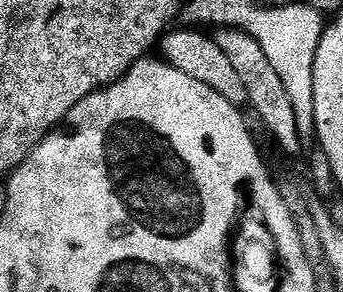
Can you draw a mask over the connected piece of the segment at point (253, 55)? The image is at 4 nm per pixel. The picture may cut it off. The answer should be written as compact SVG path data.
M221 28L215 32L214 38L220 49L234 66L236 74L244 84L247 102L253 107L265 127L276 137L279 147L288 155L296 155L302 149L303 138L298 132L296 116L286 88L275 68L258 44L258 41L246 31Z

